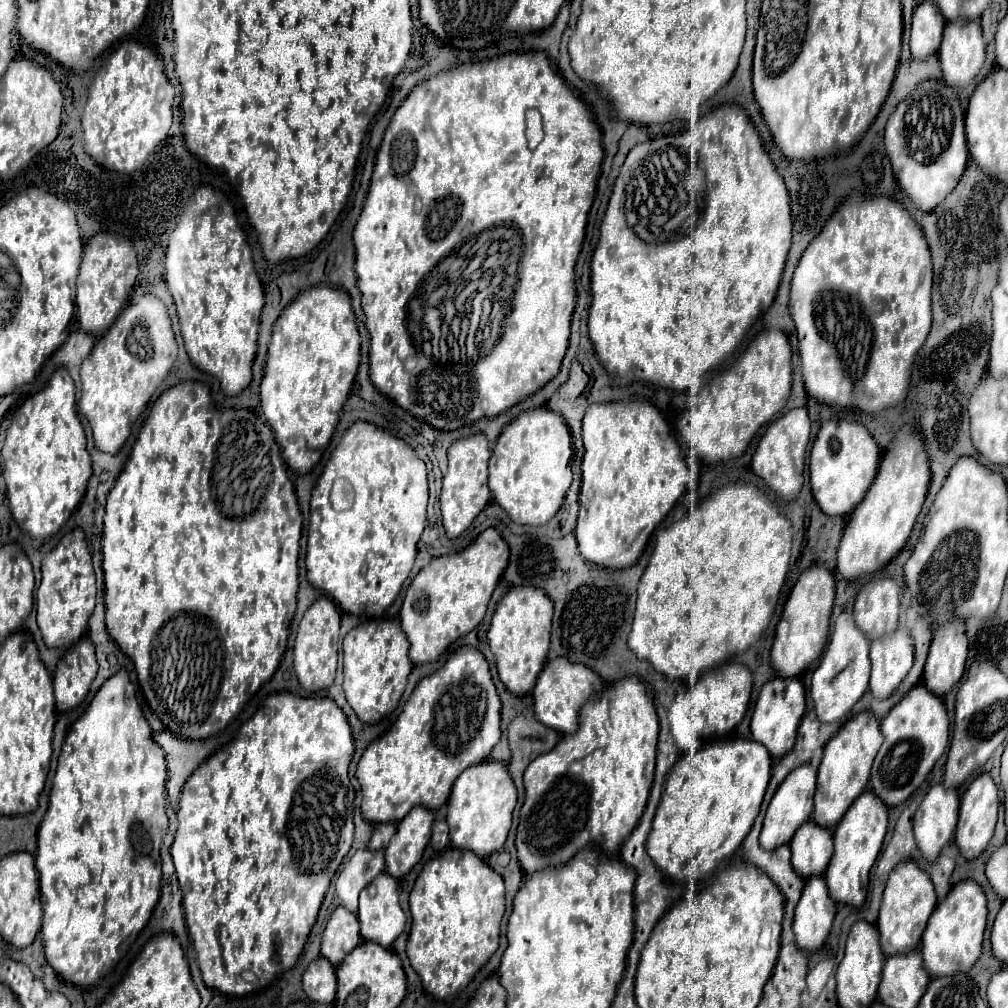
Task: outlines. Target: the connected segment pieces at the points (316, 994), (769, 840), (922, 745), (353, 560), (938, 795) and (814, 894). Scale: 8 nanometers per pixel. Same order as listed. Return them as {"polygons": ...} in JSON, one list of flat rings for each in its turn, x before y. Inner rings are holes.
{"polygons":[[[318,957,304,971,302,985,312,1001,332,1003,336,997,336,969,328,963,328,959]],[[800,765,796,767,788,779,778,787,774,799,770,801,770,807,764,817,764,827,760,833,760,845,768,851,774,851,780,845,788,845,792,835,798,831,802,823,810,819,810,813,814,809,814,791,816,791,816,767,812,765]],[[920,683,882,719,880,731,884,743,874,759,870,785,888,807,896,807,924,783,938,757,946,751,950,739,950,721,942,699,932,695]],[[354,423,344,437,340,439,340,443,336,445,330,461,324,467,324,473,320,475,314,491,312,491,312,501,310,501,310,527,308,527,308,553,306,553,306,571,308,571,308,581,314,589,324,591,326,595,330,595,344,613,350,615,362,615,362,617,380,617,398,597,402,583,406,581,406,577,410,575,410,569,414,565,416,553,418,553,418,539,426,527,426,505,428,505,428,485,426,485,426,465,424,461,414,453,414,449,410,449,402,439,392,437,388,431,382,431,370,423],[338,477,346,477,352,483,354,489,354,505,346,511,334,511,330,505,330,489,334,485,334,481]],[[936,785,924,797,914,815,914,835,926,861,936,861,942,847,954,837,958,823,960,797,954,789]],[[814,875,812,879,806,879,804,895,796,905,796,915,792,925,796,945,808,953,818,951,832,929,834,915,836,915,836,903,828,895,824,877]]]}

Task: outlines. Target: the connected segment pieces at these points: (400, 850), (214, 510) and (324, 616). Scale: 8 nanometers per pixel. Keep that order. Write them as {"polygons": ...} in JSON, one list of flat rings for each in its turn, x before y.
{"polygons":[[[414,807,400,823,386,849,386,873,394,879,402,879,422,859,424,847,430,841,434,813,426,807]],[[184,381,164,391,156,399,146,423,142,425,132,455,106,501,106,525,102,531,106,631,118,643,120,651,134,661,140,687,152,711,158,715,162,725,180,739,200,741,226,729,228,723,238,717,250,697,260,689,260,685,274,675,288,647,290,623,296,613,302,513,274,433,266,423,258,425,256,421,256,411,248,409,228,409,218,413,212,407,208,389,192,381]],[[320,597,304,613,294,645,294,671,302,689,318,691,334,683,338,663,338,631,340,631,338,605,328,597]]]}

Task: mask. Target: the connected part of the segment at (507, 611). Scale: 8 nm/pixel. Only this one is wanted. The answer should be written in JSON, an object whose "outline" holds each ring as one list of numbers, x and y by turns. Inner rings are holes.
{"outline":[[514,587,498,603,488,631,488,643,496,657,498,677,512,695,522,697,532,693,536,677,542,671,550,649,552,615,552,601,536,587]]}

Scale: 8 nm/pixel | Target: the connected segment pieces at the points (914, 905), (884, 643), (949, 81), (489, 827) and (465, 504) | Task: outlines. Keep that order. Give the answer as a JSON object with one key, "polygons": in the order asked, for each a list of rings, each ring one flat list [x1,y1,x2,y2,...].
{"polygons":[[[900,863,896,871,888,877,886,889,884,889,884,903,880,905,878,915,878,931,880,931,880,945,886,957,908,953,918,949,920,937,926,929,928,917,932,915,936,907,936,893,930,877,926,871,922,871,916,863]],[[896,629,888,639,876,639,870,645,872,675,870,691,876,699,888,699,912,667,914,643,906,629]],[[980,21,948,23,944,29,942,47,938,51,944,81,952,89,966,87,980,73,986,57,986,45,980,31]],[[482,761,462,771,456,779,448,801,448,825,450,843,458,849,468,849,480,857,488,857,492,851,500,851,510,831,512,811,516,807,516,787,504,763]],[[484,433,470,435,466,439,458,439,448,451,448,473,442,481,440,493,440,511,442,523,446,529,448,539,456,539,464,533,478,513,490,503,490,489,488,489,488,459,490,459,490,443]]]}

